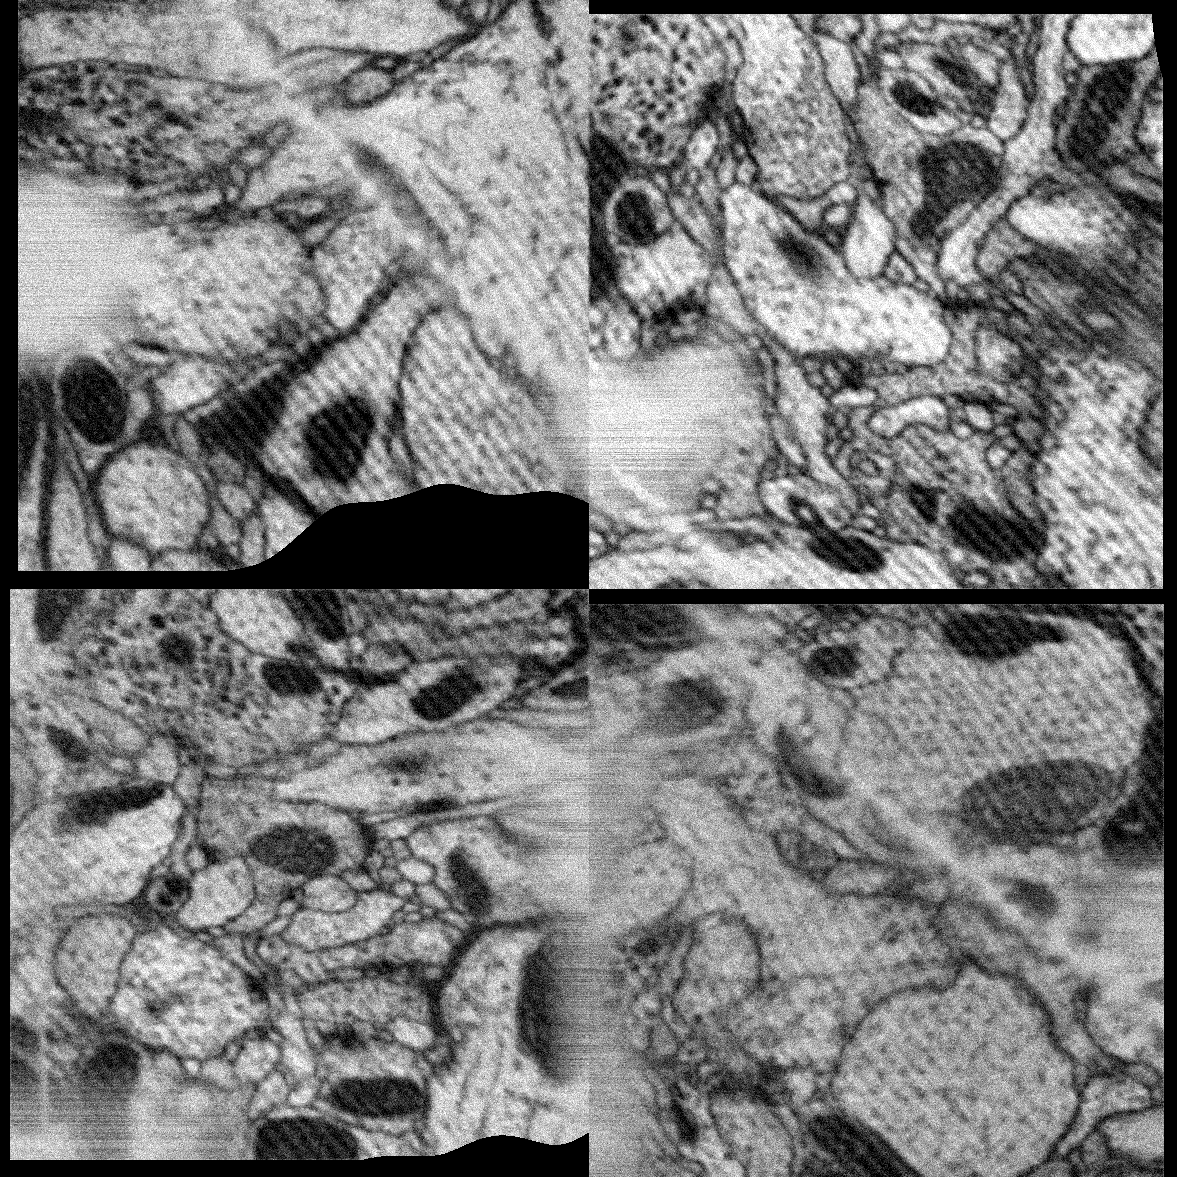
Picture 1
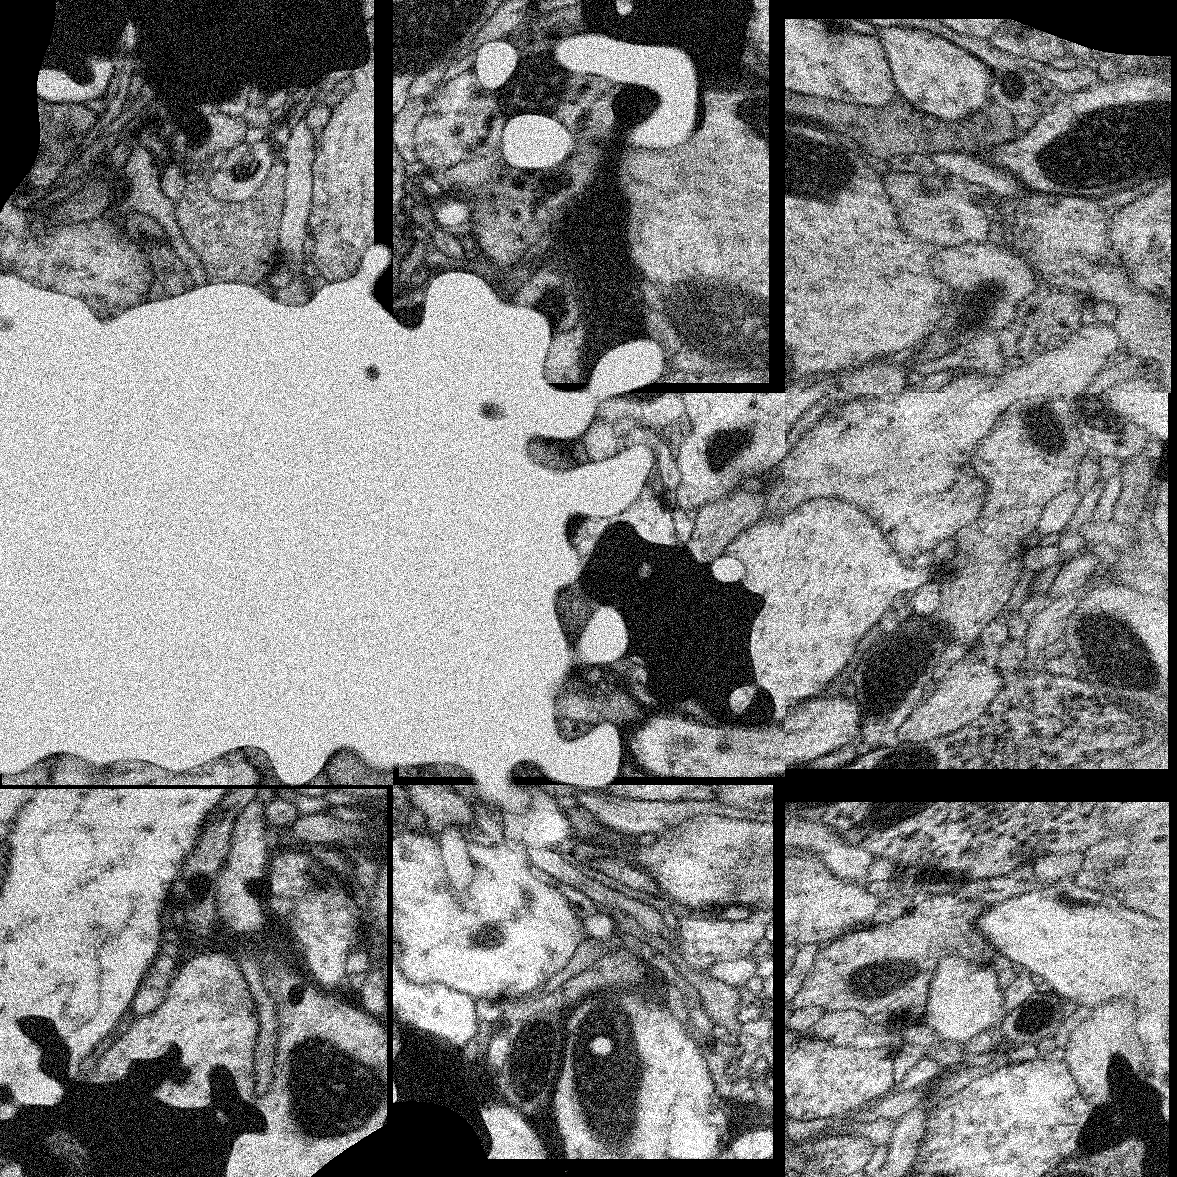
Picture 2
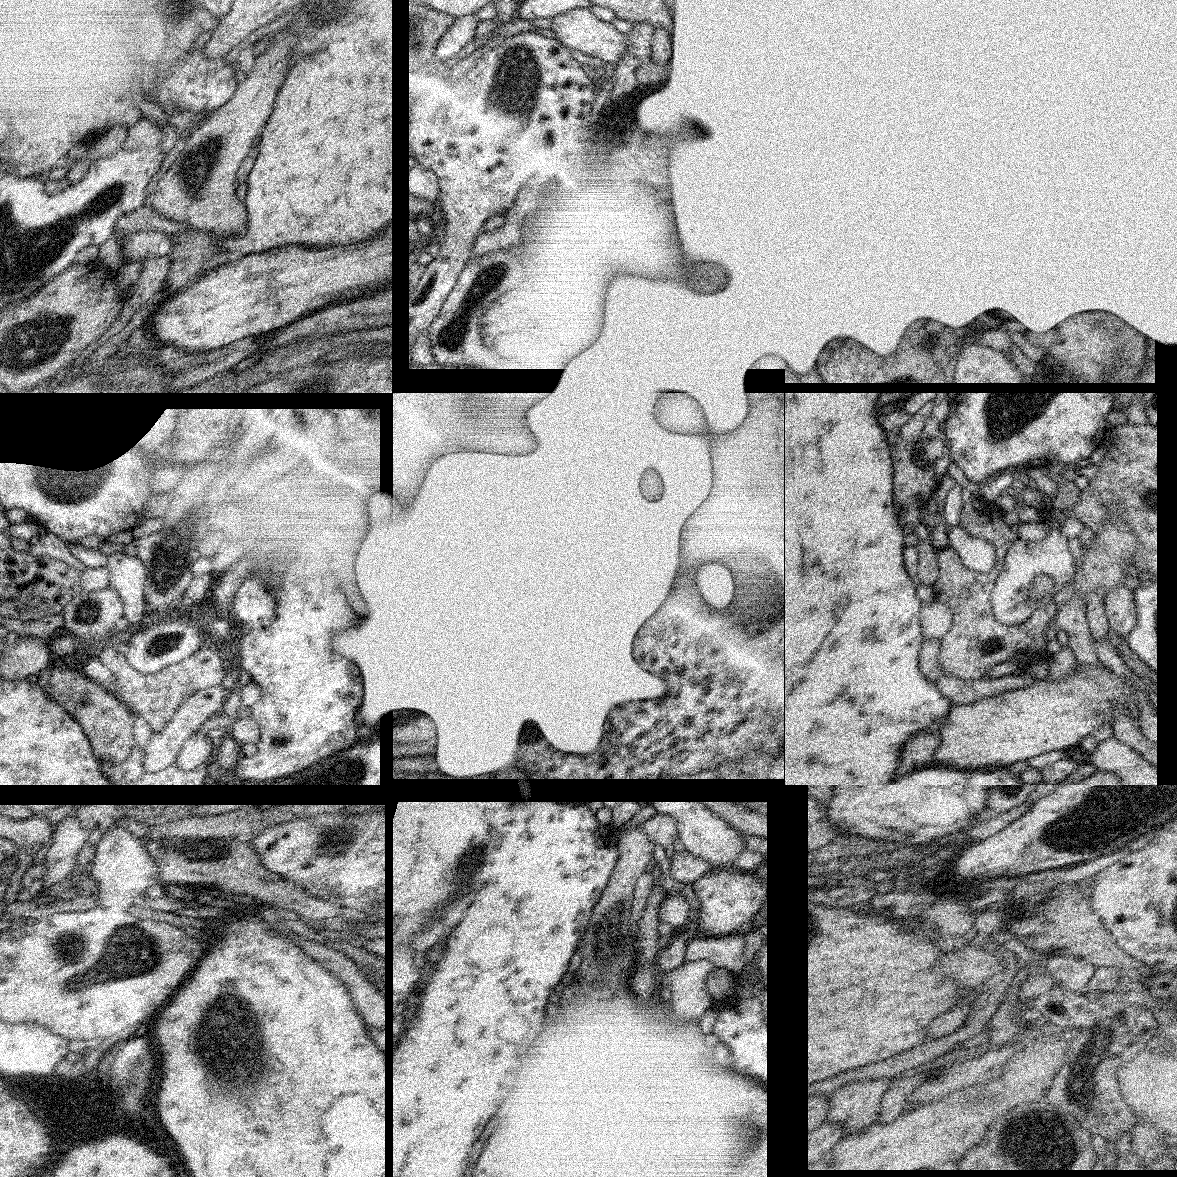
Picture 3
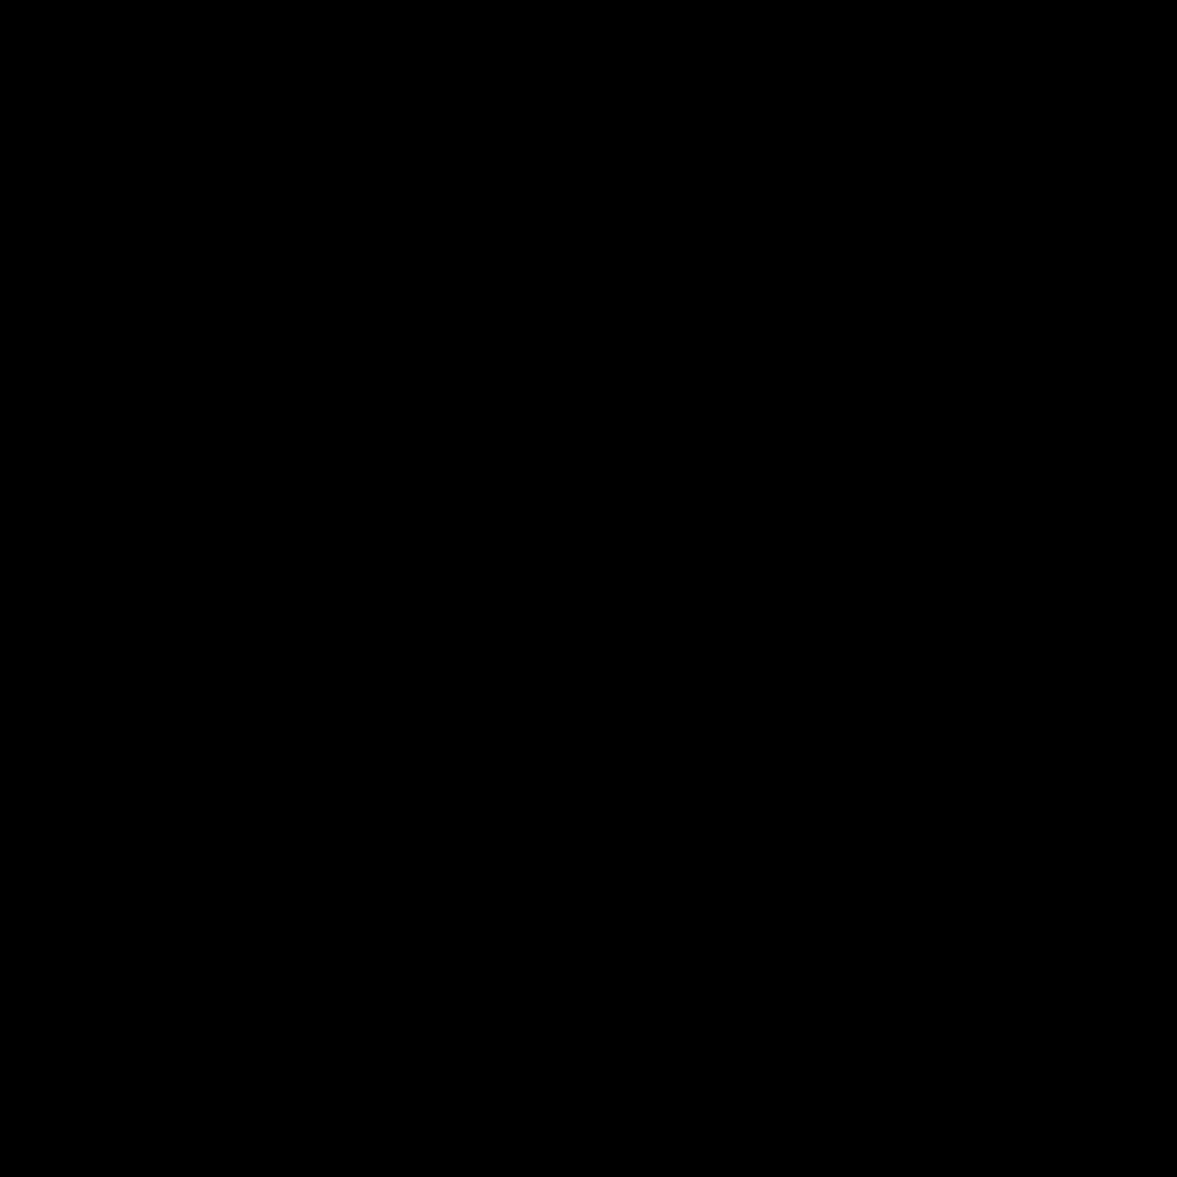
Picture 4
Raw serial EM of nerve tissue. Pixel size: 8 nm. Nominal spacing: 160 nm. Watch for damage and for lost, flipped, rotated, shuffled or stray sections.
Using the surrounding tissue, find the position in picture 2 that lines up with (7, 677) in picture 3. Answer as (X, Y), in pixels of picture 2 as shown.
(94, 201)

